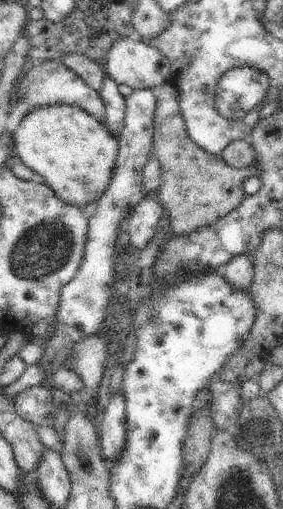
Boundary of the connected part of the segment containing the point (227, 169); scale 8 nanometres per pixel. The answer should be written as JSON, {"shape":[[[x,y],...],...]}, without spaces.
{"shape":[[[169,80],[157,92],[160,102],[157,108],[154,154],[162,161],[165,170],[160,202],[169,212],[173,238],[183,238],[216,224],[240,207],[247,199],[245,182],[254,176],[259,178],[260,167],[255,160],[249,167],[234,168],[221,155],[213,155],[202,148],[189,134],[180,88]]]}

